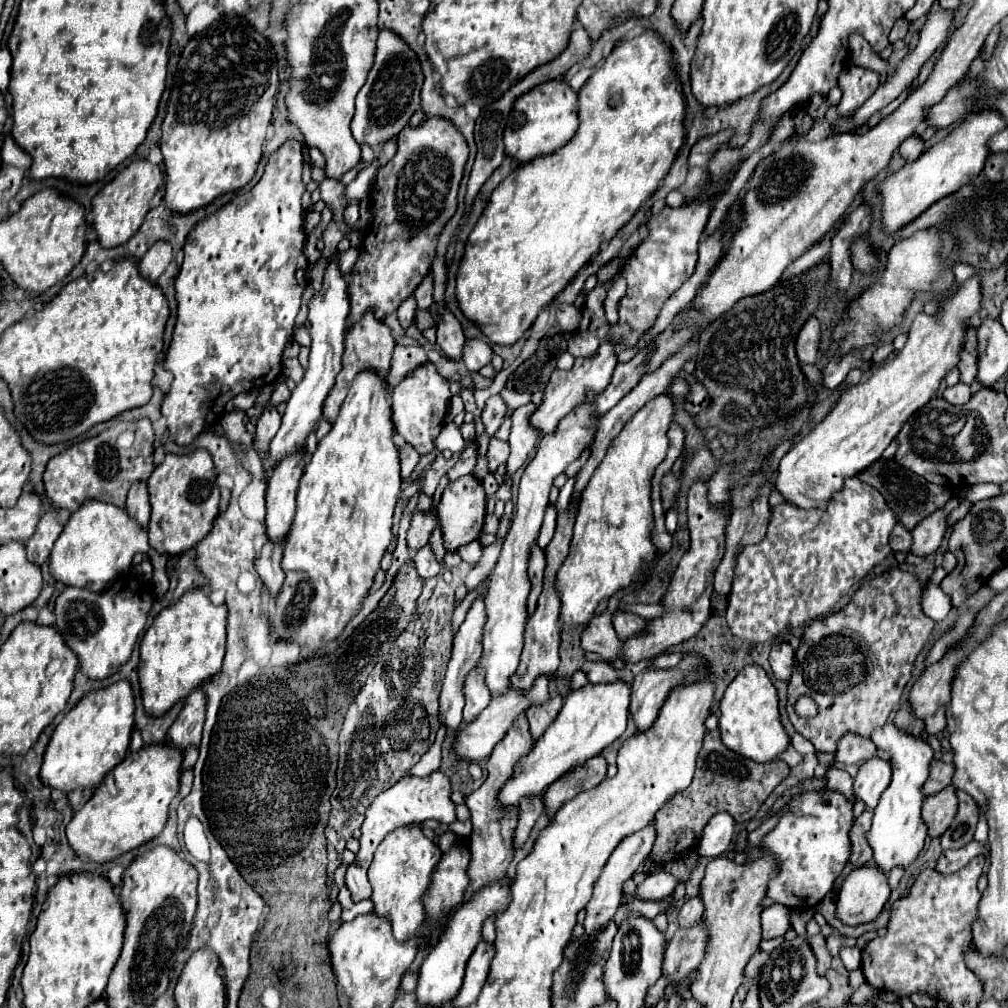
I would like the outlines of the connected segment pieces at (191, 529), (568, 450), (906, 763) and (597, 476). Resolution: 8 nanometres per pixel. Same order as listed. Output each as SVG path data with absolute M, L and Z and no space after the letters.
M195 448L187 454L167 452L165 460L149 476L149 546L159 554L181 554L195 548L213 528L213 520L219 514L219 486L213 458L205 448Z
M587 400L583 406L577 406L569 416L565 416L565 420L561 420L561 424L553 434L545 434L541 438L535 458L527 464L521 476L517 504L515 504L517 508L511 518L511 528L503 542L499 562L491 574L487 594L483 598L485 602L485 624L481 634L483 652L477 662L477 668L485 670L485 686L489 688L491 696L503 696L509 692L509 680L519 666L519 654L523 648L523 630L527 622L527 612L525 612L525 600L529 594L527 564L531 556L531 546L539 538L543 514L549 504L549 490L553 486L553 480L561 472L565 472L571 462L579 458L583 448L593 444L595 428L597 428L597 420L595 416L591 416L591 400Z
M887 722L885 726L877 728L877 732L873 732L871 738L879 750L891 754L889 764L893 768L891 784L883 792L877 808L873 810L873 826L867 834L869 846L873 848L875 864L883 872L889 872L893 866L909 866L921 852L923 842L927 838L927 826L921 820L921 804L925 800L923 784L929 778L929 764L933 760L933 750L927 744L927 740L921 740L897 728L893 722Z
M663 392L649 400L611 440L603 462L595 468L585 486L571 552L555 576L555 590L561 598L561 630L589 624L605 598L625 592L633 584L639 584L639 588L647 586L657 560L657 548L653 544L651 478L667 454L667 428L673 416L675 402L669 394Z

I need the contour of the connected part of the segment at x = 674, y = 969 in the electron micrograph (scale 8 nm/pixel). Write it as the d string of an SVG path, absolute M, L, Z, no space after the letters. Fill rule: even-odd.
M703 920L695 922L689 928L677 928L673 934L663 960L663 972L671 976L671 982L679 982L679 978L687 976L695 970L705 956L709 944L709 932Z

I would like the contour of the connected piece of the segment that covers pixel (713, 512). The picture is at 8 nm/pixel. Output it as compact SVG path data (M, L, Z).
M699 478L689 488L687 514L689 514L691 548L681 558L681 562L673 574L671 586L663 598L665 614L661 618L651 620L653 628L649 628L649 636L639 636L637 640L629 640L629 644L623 646L627 662L639 662L643 658L661 654L669 646L675 646L683 640L689 640L691 636L695 636L701 630L705 620L711 616L709 596L713 592L713 574L715 574L715 570L721 564L723 554L725 554L725 528L729 524L729 512L725 506L709 504L707 478L705 480Z

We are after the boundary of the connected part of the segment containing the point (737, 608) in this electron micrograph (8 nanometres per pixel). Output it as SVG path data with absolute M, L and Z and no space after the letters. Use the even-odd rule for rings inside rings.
M845 478L843 488L831 496L825 508L805 510L789 502L771 508L771 522L765 540L759 546L745 546L737 554L733 588L727 596L729 608L725 614L731 634L739 640L763 644L777 640L789 628L805 626L815 618L827 616L833 606L851 592L853 586L861 584L869 572L889 556L889 536L897 522L897 516L889 512L883 496L875 488L863 484L859 478Z

